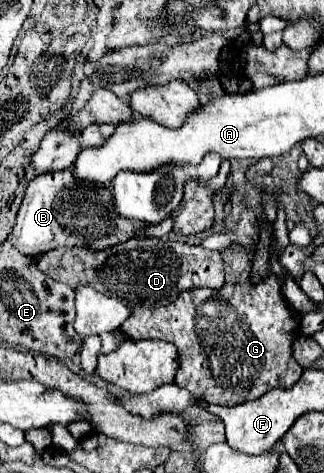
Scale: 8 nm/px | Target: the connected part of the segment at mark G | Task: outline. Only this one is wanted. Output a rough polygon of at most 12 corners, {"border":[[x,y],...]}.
{"border":[[275,276],[135,308],[175,384],[235,406],[289,388],[299,320]]}

